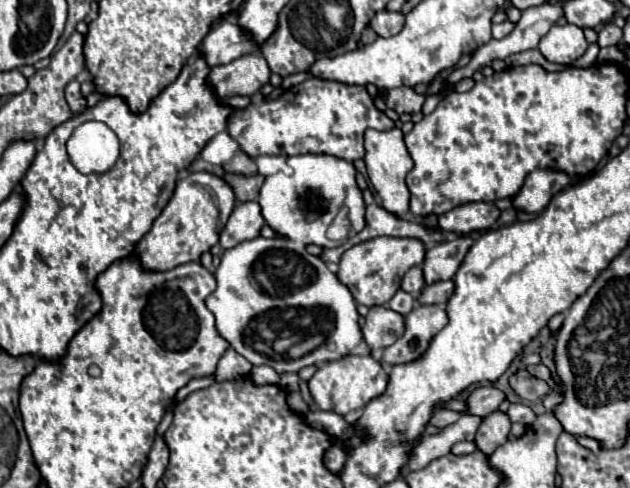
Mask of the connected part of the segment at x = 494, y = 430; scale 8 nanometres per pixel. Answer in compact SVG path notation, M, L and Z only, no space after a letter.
M495 411L487 417L483 417L483 421L477 429L477 437L475 437L477 449L483 453L495 451L499 445L503 445L507 441L509 429L511 429L511 421L509 421L507 413L503 413L503 411Z

